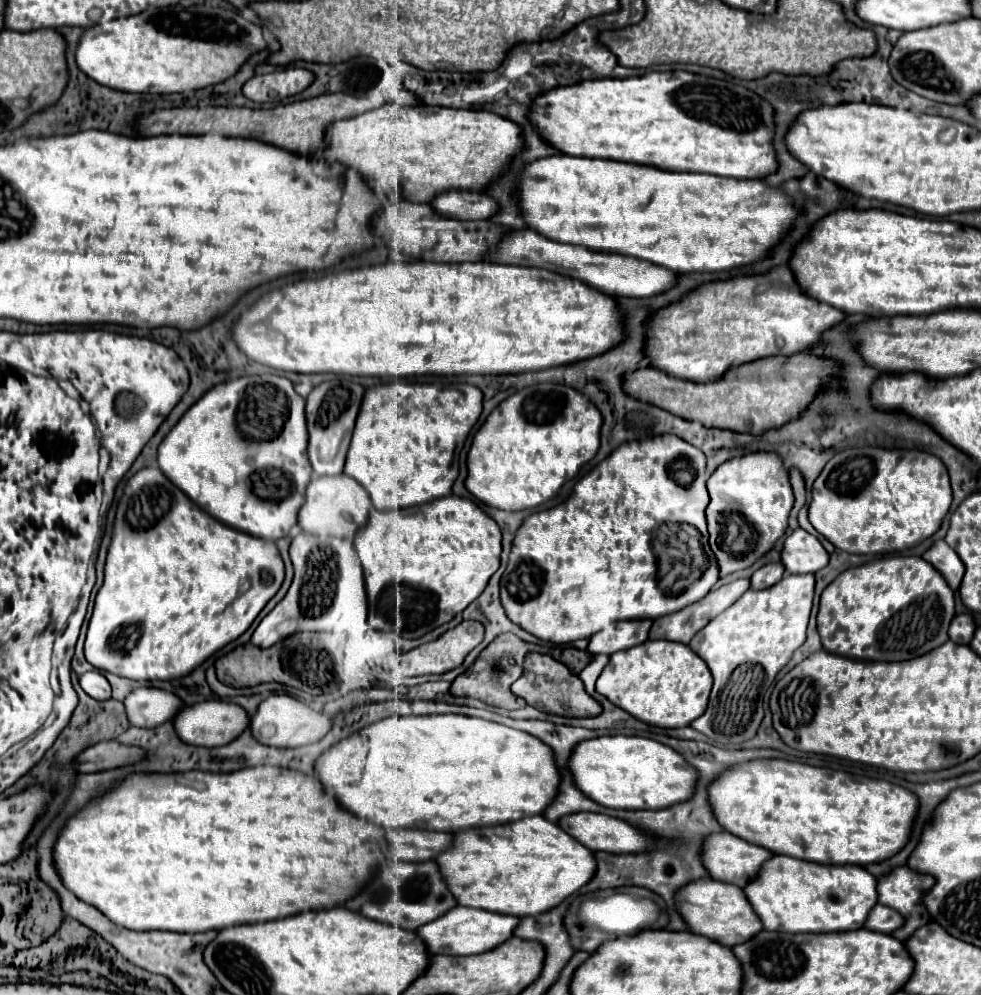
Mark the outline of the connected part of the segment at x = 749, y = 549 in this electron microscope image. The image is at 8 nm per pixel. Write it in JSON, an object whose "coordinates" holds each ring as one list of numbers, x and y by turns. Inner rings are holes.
{"coordinates":[[753,452,741,458,727,460,707,480,707,490,709,490,711,502,705,510,705,518,709,528,709,546,719,566,719,578,731,572,749,568,773,548,777,538,785,534,787,518,795,498,789,484,789,472,785,470,779,454],[725,524,747,524,751,528,751,542,749,538,745,538,745,532,739,530,739,534,733,536,731,546,725,546,723,542,723,548,721,548,721,540,725,540],[735,552,739,552,741,556,737,556]]}

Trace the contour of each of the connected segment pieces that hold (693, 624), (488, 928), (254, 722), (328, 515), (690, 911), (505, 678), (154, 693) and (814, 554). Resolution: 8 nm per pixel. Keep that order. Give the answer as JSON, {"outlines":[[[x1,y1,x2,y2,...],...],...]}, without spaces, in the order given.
{"outlines":[[[733,580,717,590,711,590,705,598,701,598,699,602,657,618,655,624,651,626,649,638,651,640,675,640,681,644,689,644,691,638,703,628,707,626,715,616,719,616,723,610,727,610,735,600,739,600,739,596,749,588,749,580]],[[455,906,445,916,439,916,437,920,425,924,425,928,419,928,417,934,427,944,429,952,433,954,451,954,451,956,469,956,469,954,483,954,489,952,503,942,507,942,515,928,519,926,521,918,507,916,499,912,469,908,469,906]],[[271,694,259,704,257,714,251,718,251,732,253,736,265,744,265,746,277,746,277,748,297,748,319,742,329,730,331,730,331,716,323,712,311,710,301,700,287,696,287,694]],[[347,474,317,476,307,486,307,502,299,510,299,528,313,534,327,536,353,536,365,524,371,508,371,498,365,488]],[[697,880,683,886,677,894,679,912,683,914,687,926,695,934,703,934,711,940,719,940,721,944,733,948,757,936,763,930,759,916,755,914,753,906,749,904,745,892,737,886,719,882,719,880]],[[501,634,497,636,479,656,477,660,463,672,459,674,449,692,453,696,471,696,471,698,479,698,483,700,485,704,491,704,491,706,499,706,499,708,507,708,507,710,517,710,517,708,523,708,525,706,525,700,523,698,517,698,513,692,511,692,511,684,523,674,523,660,529,652,535,652,535,650,545,650,543,646,537,646,537,644,529,644,529,642,523,642,521,638,517,638,515,634]],[[137,688,123,700,123,704,129,712,129,722,139,728,155,728,171,722,183,708,179,696,159,688]],[[797,528,785,540,781,562,789,574,807,574,825,568,829,554,815,536,811,536,803,528]]]}

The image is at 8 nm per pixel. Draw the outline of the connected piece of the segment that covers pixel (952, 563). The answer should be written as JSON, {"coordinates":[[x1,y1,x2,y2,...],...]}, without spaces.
{"coordinates":[[937,540,925,554,923,554,923,560,927,560,929,564,933,564,947,580,947,584,957,590,959,584,961,584,961,578,963,578,963,562,961,558,957,556,957,552,945,542,945,540]]}

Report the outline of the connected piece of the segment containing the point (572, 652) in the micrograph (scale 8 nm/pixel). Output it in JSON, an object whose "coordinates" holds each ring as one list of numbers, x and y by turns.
{"coordinates":[[553,646,555,648,555,656,561,656,561,662,565,662,567,664,567,668,573,672,573,674,577,674,577,672,581,672,581,668,585,668,589,662,591,662,591,656,593,654,589,654,587,650,575,650,575,648,571,648,571,646]]}

